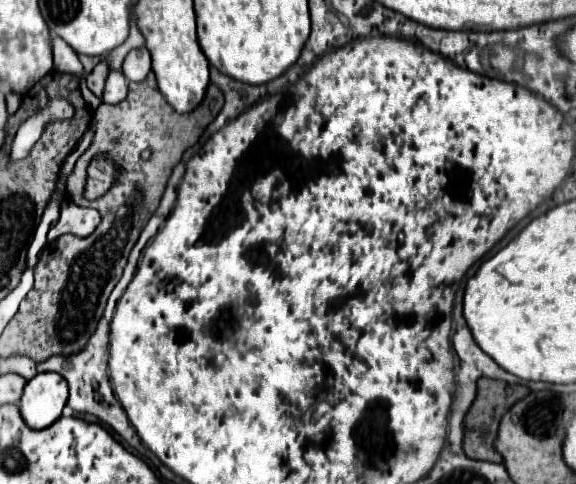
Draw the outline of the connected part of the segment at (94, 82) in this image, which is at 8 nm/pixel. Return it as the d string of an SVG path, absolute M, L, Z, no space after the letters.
M103 60L103 62L97 64L97 66L91 70L91 74L87 74L87 78L85 78L87 88L89 88L97 98L101 98L101 92L103 92L107 74L109 74L109 66L107 66L107 62Z

